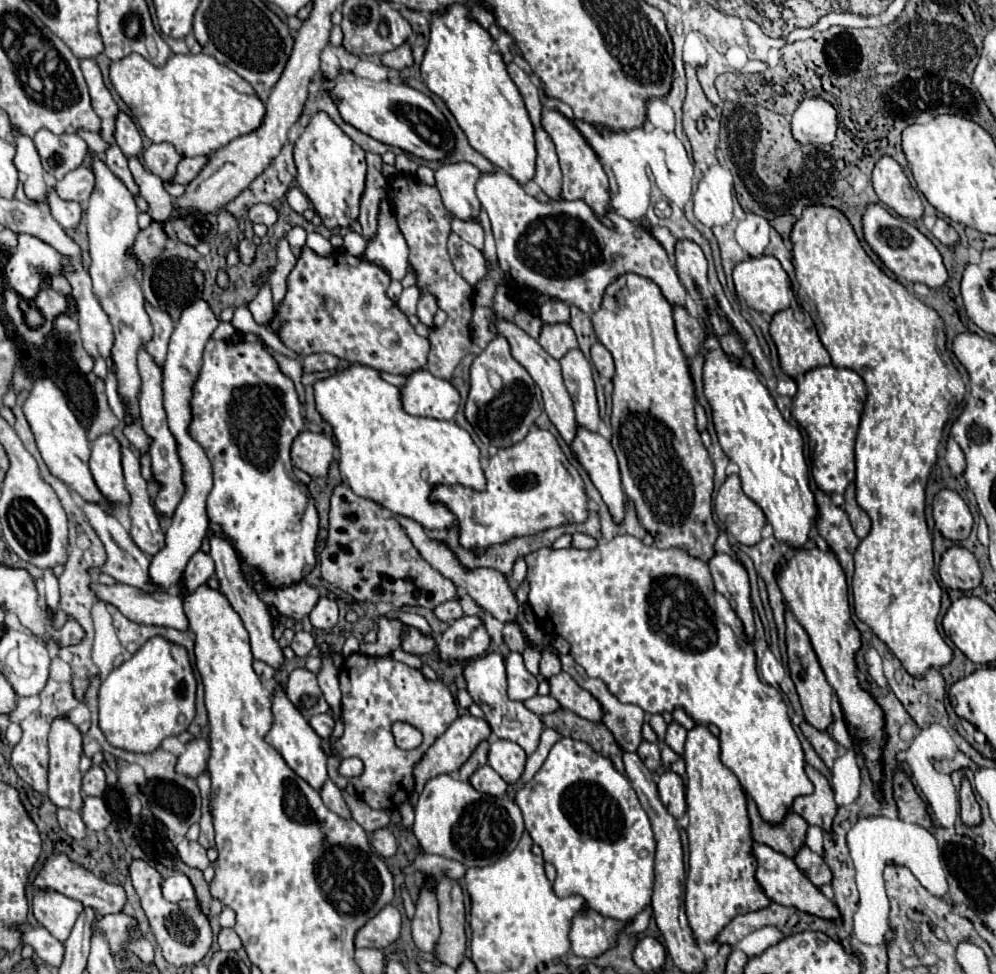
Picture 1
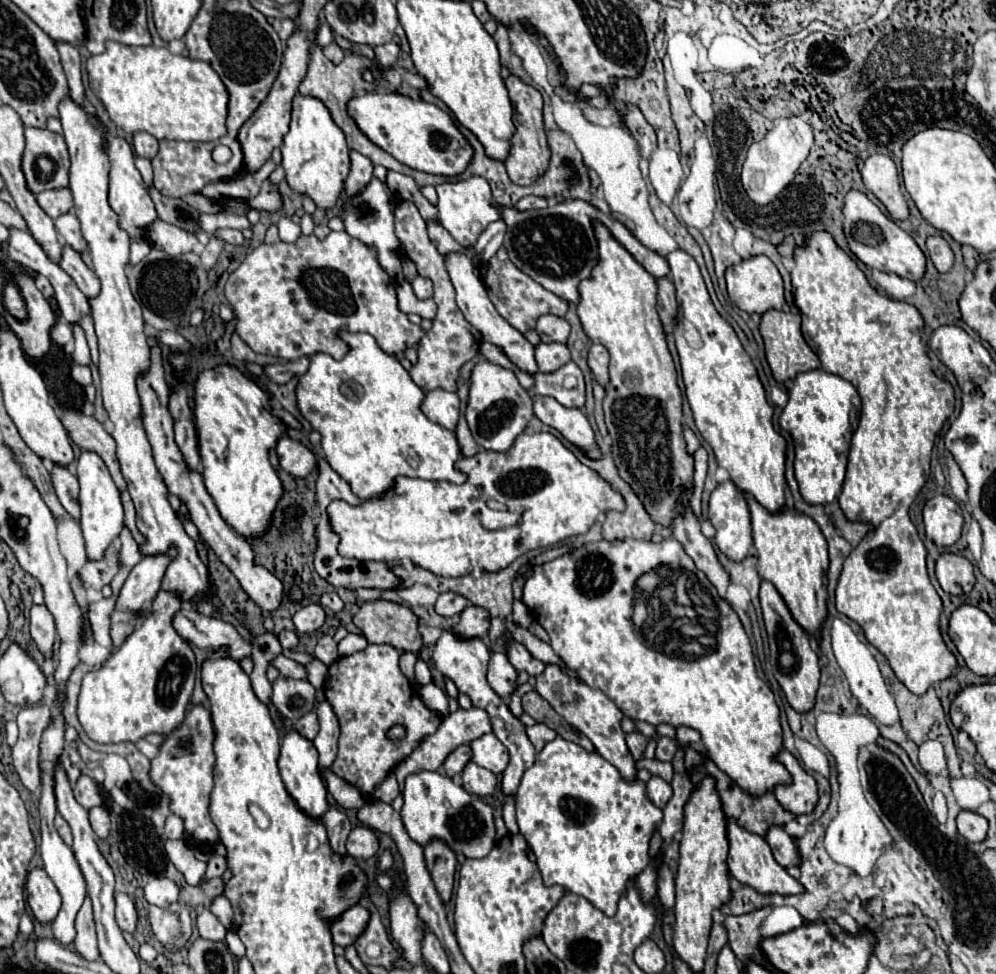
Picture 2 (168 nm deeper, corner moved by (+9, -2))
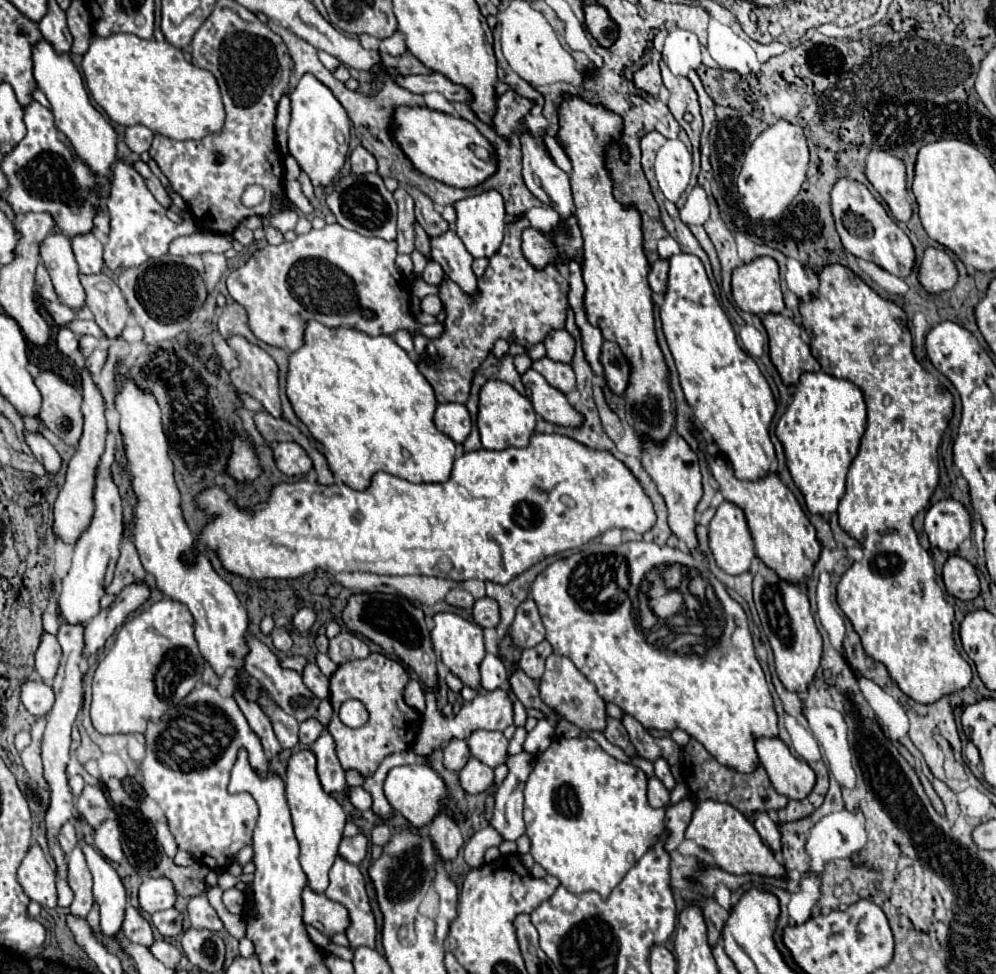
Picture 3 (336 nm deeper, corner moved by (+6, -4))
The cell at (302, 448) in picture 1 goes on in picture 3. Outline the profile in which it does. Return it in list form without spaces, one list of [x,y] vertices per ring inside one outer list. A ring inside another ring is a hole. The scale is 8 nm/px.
[[[281,442],[273,448],[273,458],[277,468],[287,476],[305,476],[313,462],[307,452],[297,442]]]

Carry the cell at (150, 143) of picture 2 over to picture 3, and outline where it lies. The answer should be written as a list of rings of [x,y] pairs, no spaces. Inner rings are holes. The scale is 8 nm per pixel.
[[[143,124],[129,126],[129,128],[125,130],[125,142],[127,142],[127,146],[129,146],[133,152],[141,154],[141,152],[145,152],[145,150],[151,148],[153,132],[151,132],[149,128],[145,128]]]

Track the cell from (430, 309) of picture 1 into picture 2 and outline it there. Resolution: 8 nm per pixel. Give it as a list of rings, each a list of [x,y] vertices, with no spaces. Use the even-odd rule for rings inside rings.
[[[418,276],[414,282],[412,282],[412,288],[414,288],[414,294],[418,300],[428,300],[432,296],[432,282],[428,278],[422,278]]]

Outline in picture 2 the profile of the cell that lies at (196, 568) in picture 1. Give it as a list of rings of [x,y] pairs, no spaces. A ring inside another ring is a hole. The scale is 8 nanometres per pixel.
[[[160,590],[144,622],[100,670],[92,670],[84,676],[78,696],[78,718],[94,742],[138,742],[152,732],[170,734],[182,724],[198,664],[186,640],[172,628],[172,616],[180,610],[180,604],[182,594],[178,590]]]

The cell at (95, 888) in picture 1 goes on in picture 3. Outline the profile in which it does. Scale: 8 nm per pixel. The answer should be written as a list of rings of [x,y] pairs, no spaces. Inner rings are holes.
[[[129,906],[127,912],[125,912],[123,930],[125,930],[125,936],[133,944],[143,944],[143,946],[151,946],[153,944],[153,932],[151,932],[149,922],[133,906]]]

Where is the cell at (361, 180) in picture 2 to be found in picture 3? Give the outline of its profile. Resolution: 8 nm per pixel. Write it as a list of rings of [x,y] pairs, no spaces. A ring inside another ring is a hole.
[[[361,144],[351,152],[349,160],[351,160],[351,170],[355,174],[377,172],[377,160],[375,160],[375,156],[369,150],[365,150]]]

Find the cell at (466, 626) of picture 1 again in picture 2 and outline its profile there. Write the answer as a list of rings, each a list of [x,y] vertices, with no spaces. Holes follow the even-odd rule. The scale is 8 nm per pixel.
[[[468,606],[462,610],[458,624],[452,628],[452,632],[462,638],[462,640],[472,640],[472,638],[482,638],[490,628],[490,616],[486,610]]]

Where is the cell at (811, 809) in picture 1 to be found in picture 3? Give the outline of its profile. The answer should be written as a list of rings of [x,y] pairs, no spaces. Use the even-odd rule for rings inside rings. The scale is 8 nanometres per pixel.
[[[755,738],[759,762],[773,786],[791,800],[803,800],[815,786],[815,772],[805,760],[795,758],[781,738]]]

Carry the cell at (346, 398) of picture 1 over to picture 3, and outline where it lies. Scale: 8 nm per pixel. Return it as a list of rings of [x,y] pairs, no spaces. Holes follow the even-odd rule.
[[[309,320],[303,340],[303,346],[289,354],[287,398],[311,436],[323,444],[323,454],[337,482],[349,484],[351,488],[365,488],[369,476],[379,470],[409,482],[449,480],[457,448],[433,424],[437,408],[433,388],[419,372],[417,362],[391,336],[369,336],[357,328],[329,328]]]

